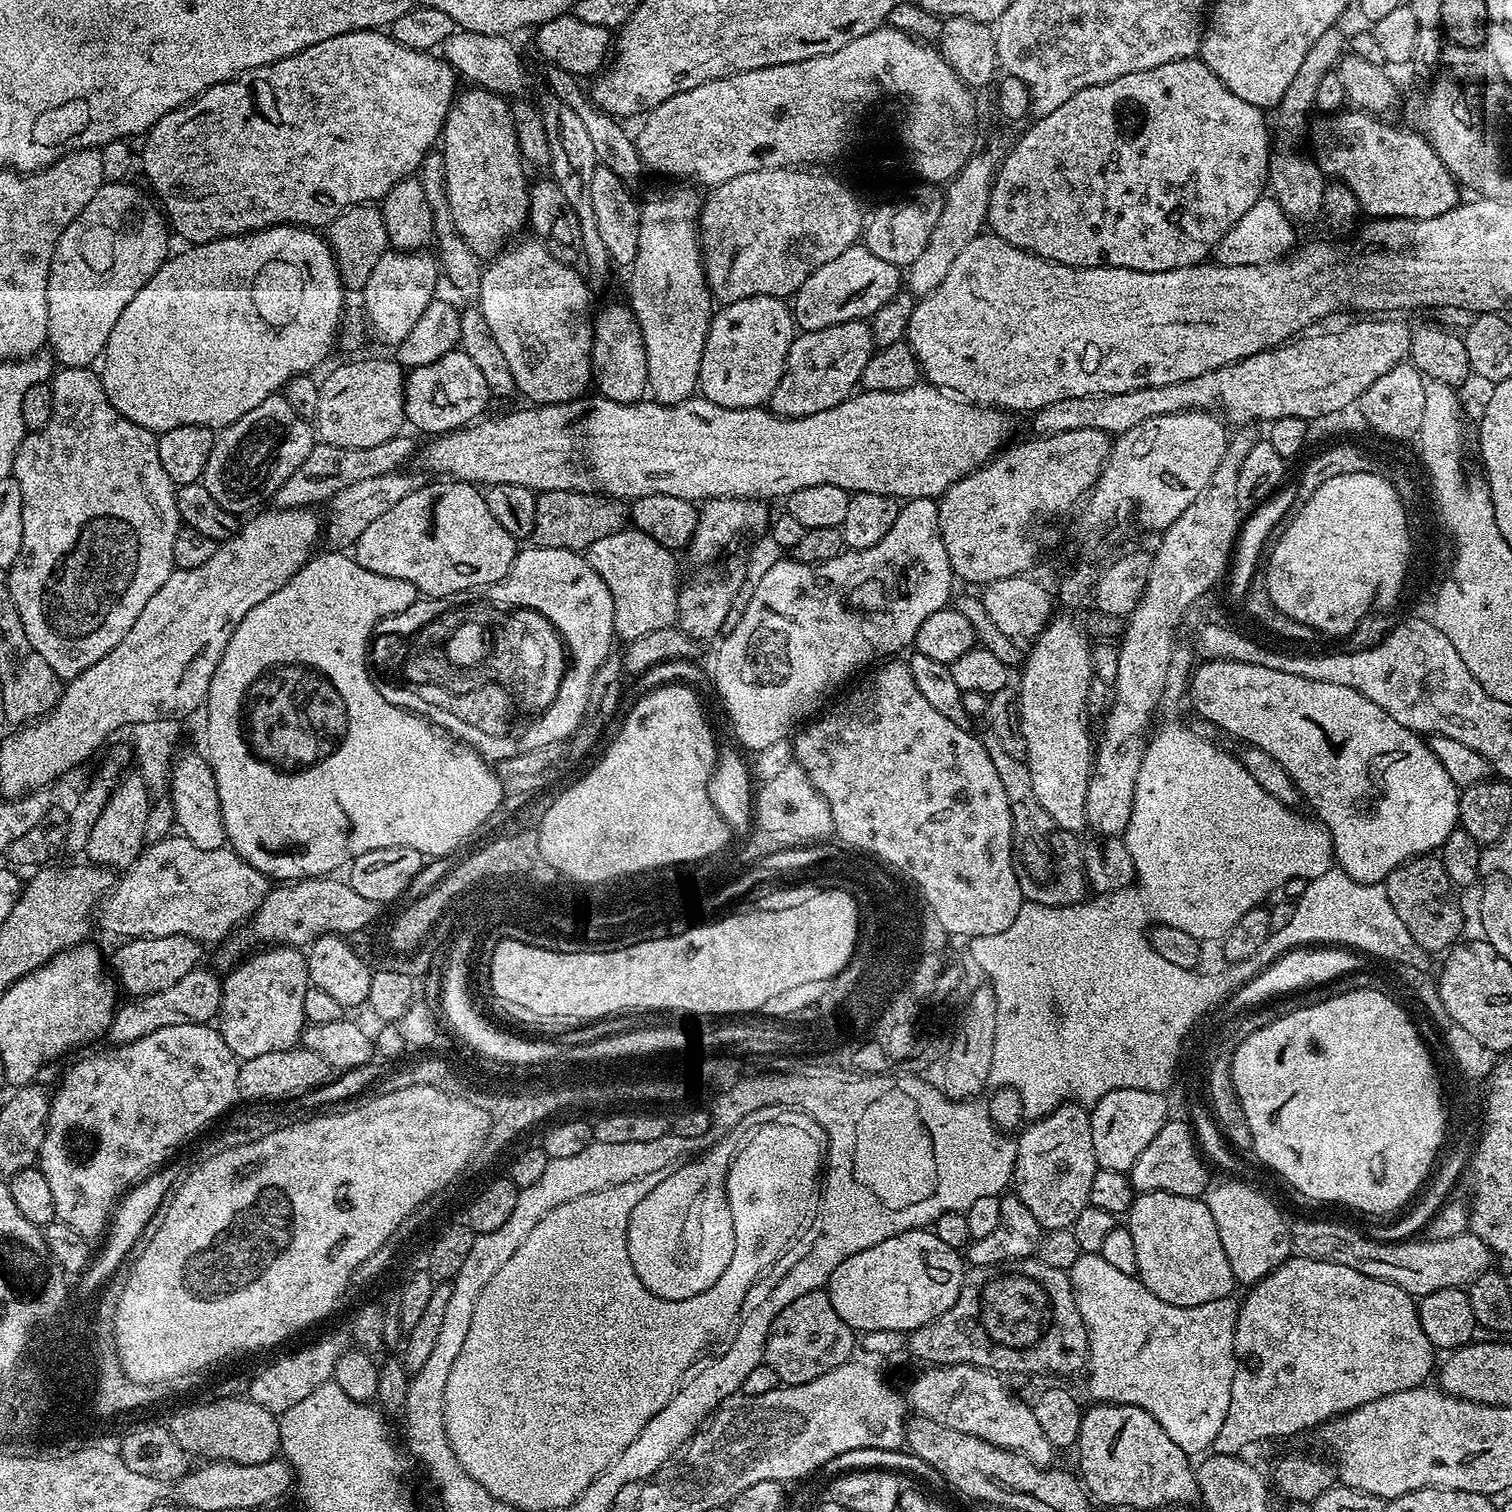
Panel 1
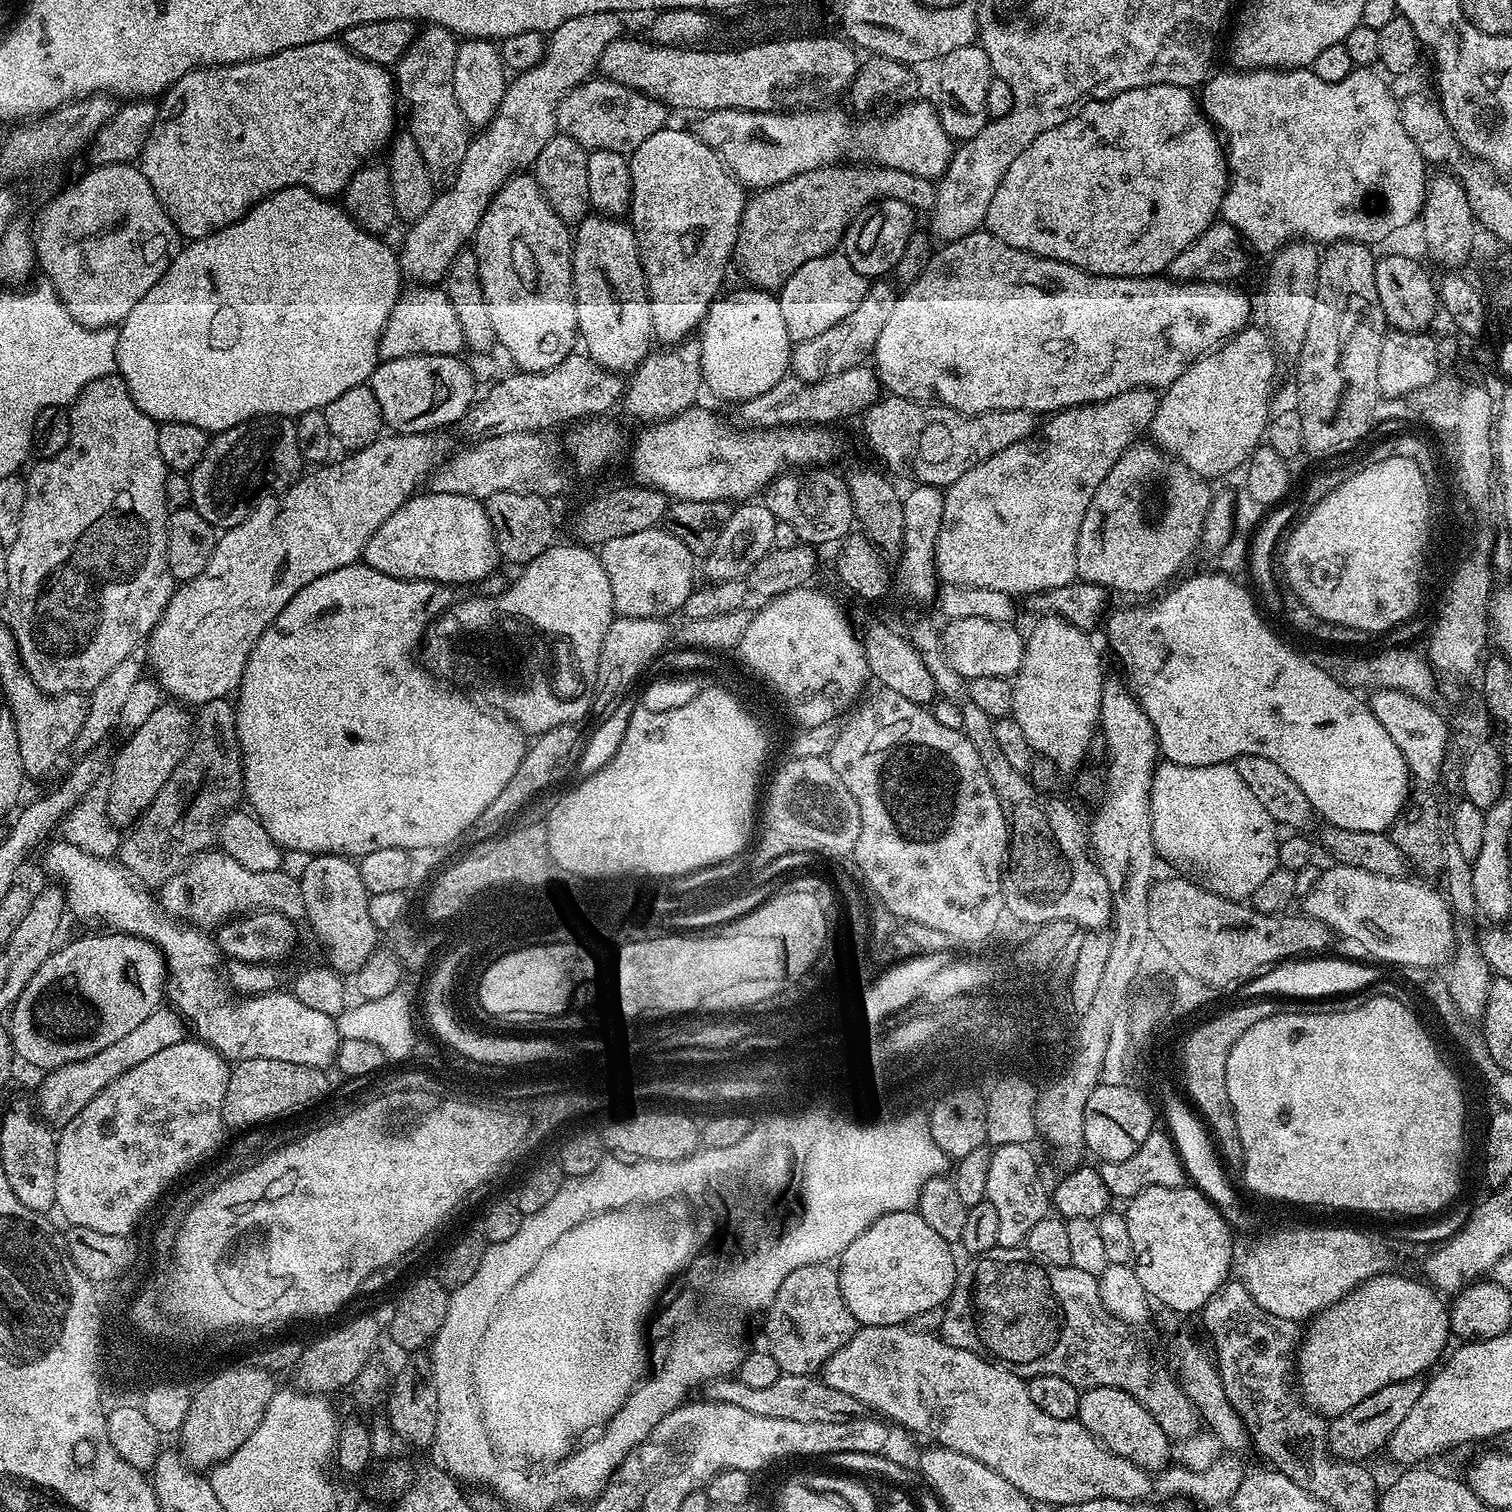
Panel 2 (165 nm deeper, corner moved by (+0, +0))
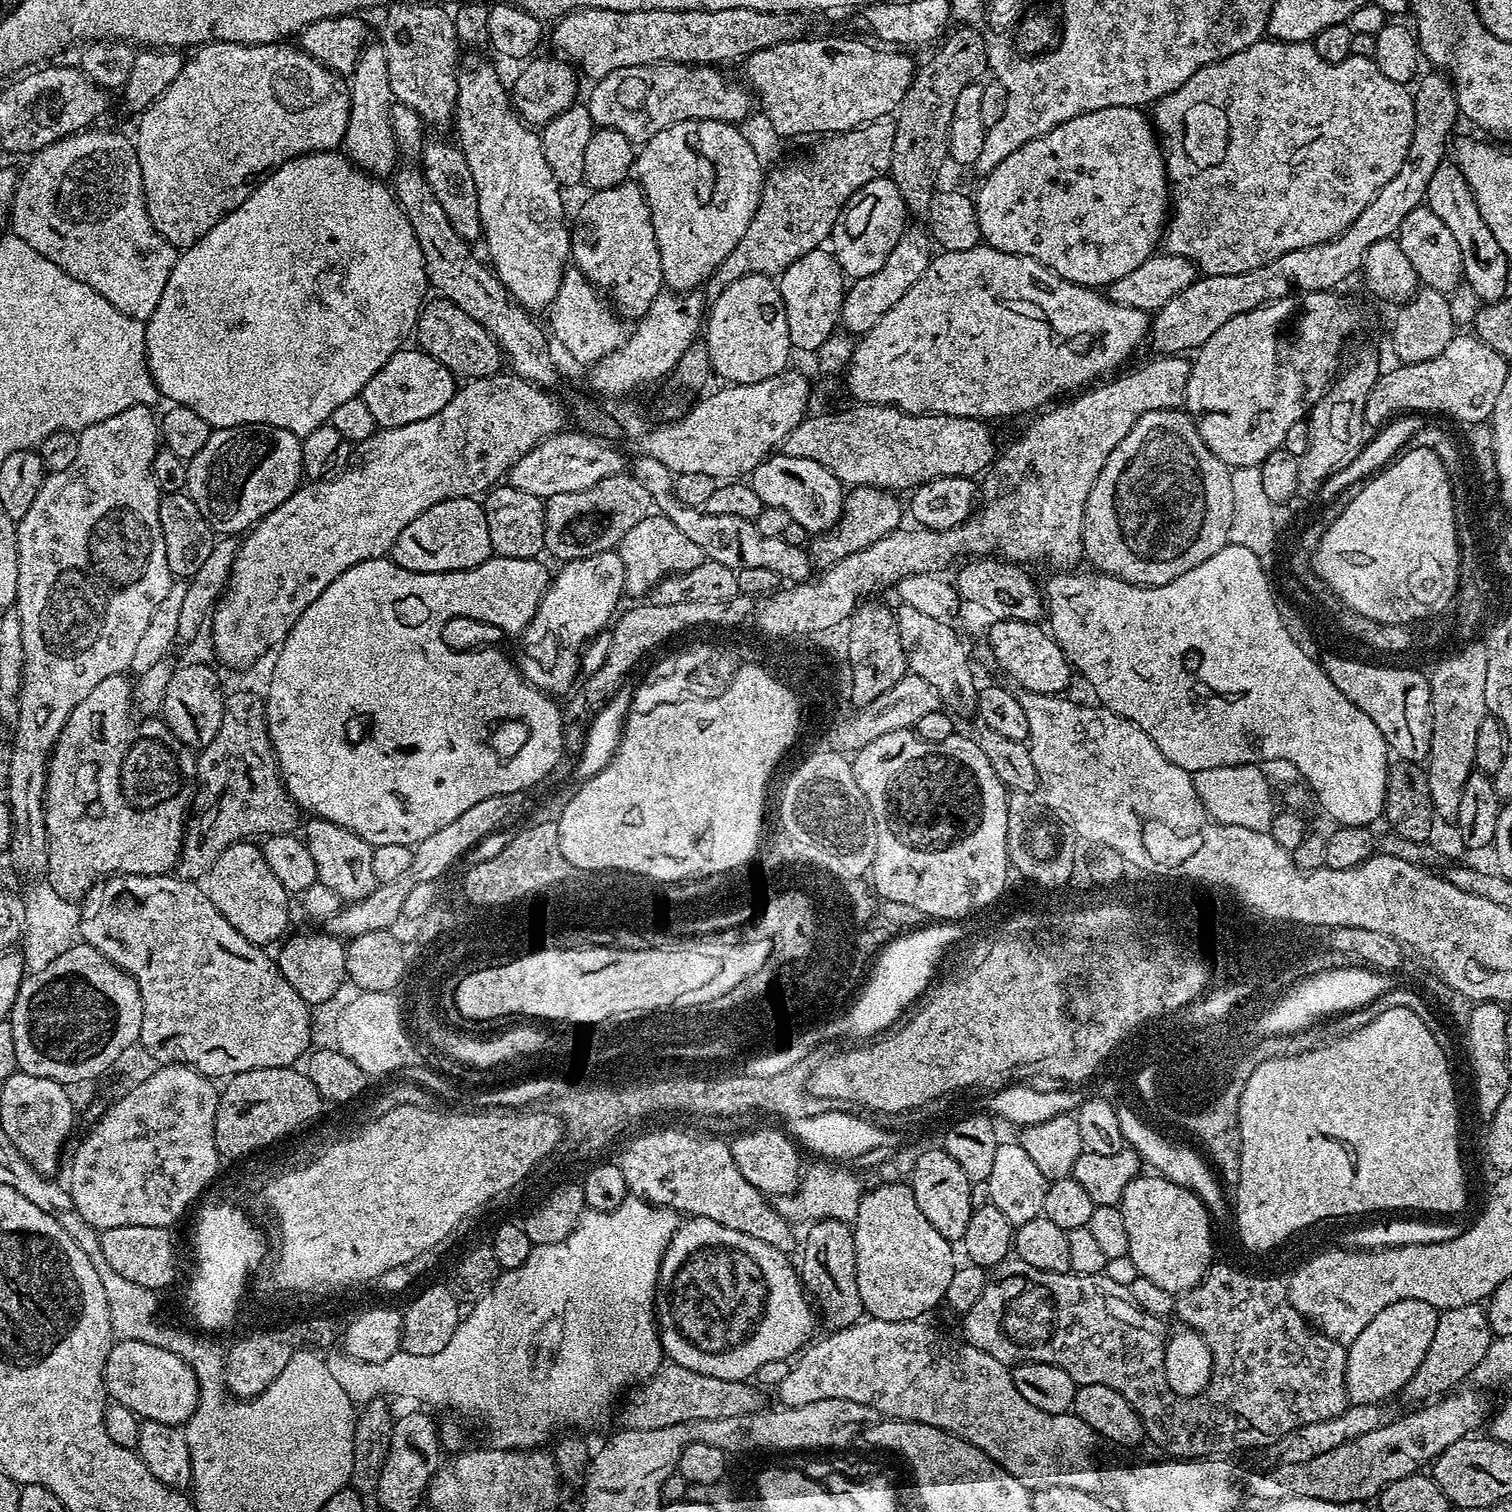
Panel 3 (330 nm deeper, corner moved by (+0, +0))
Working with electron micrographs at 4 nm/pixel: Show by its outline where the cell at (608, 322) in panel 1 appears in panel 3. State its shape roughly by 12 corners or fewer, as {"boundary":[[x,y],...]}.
{"boundary":[[639,183],[595,190],[570,228],[574,267],[621,317],[664,288]]}

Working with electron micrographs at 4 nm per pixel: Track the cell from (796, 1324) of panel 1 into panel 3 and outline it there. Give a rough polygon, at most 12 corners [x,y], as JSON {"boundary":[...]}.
{"boundary":[[811,1227],[800,1283],[829,1329],[866,1312],[852,1228]]}

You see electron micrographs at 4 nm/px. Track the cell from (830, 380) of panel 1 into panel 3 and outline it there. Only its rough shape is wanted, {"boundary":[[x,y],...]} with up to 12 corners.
{"boundary":[[909,227],[886,266],[851,281],[842,324],[859,338],[926,274],[934,248]]}

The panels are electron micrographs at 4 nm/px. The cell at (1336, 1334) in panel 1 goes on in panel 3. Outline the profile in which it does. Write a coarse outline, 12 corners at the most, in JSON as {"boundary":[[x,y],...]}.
{"boundary":[[1399,1300],[1346,1348],[1353,1405],[1397,1395],[1426,1358],[1437,1308]]}

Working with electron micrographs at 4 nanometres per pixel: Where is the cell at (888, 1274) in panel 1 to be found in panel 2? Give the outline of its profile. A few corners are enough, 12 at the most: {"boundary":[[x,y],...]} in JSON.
{"boundary":[[919,1211],[877,1215],[838,1257],[861,1325],[944,1306],[953,1245]]}

